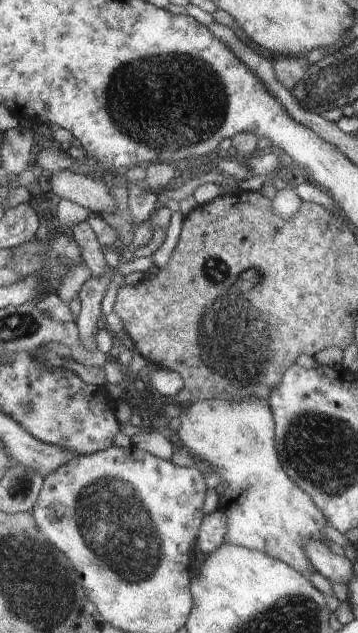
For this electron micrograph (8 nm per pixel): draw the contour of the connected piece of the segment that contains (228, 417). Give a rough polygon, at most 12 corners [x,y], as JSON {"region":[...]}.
{"region":[[199,400],[174,433],[228,487],[224,541],[317,572],[327,519],[285,473],[268,401]]}

